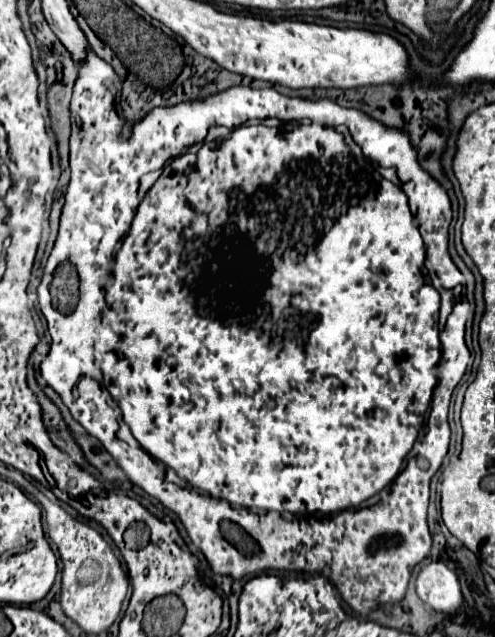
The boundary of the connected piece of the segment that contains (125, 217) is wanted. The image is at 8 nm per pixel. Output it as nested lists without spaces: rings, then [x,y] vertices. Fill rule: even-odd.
[[[89,50],[89,54],[87,54],[87,60],[85,60],[85,64],[79,64],[79,66],[77,66],[77,70],[79,70],[79,78],[77,78],[77,82],[75,82],[75,88],[73,88],[73,98],[71,98],[71,116],[73,116],[73,120],[71,120],[71,130],[73,130],[73,132],[71,132],[71,158],[69,158],[69,162],[71,162],[71,182],[69,182],[69,188],[67,188],[67,196],[65,196],[65,208],[63,208],[63,214],[61,214],[61,226],[59,226],[59,236],[57,236],[57,242],[55,242],[55,248],[53,248],[53,258],[63,258],[63,260],[55,260],[55,262],[53,262],[53,264],[49,264],[49,268],[47,268],[47,274],[45,274],[45,278],[43,278],[43,282],[41,282],[41,286],[39,286],[39,306],[41,306],[41,312],[43,312],[43,316],[45,316],[45,318],[47,318],[47,322],[49,322],[49,330],[51,330],[51,337],[52,337],[52,342],[51,342],[51,350],[49,350],[49,354],[47,354],[47,358],[45,358],[45,360],[43,360],[43,362],[41,362],[41,374],[43,374],[43,378],[45,378],[45,380],[47,380],[47,384],[49,384],[49,386],[53,386],[53,388],[55,388],[55,390],[57,390],[57,392],[59,392],[59,394],[61,394],[61,398],[63,398],[63,402],[65,402],[65,406],[67,406],[67,408],[69,408],[69,410],[71,410],[71,414],[73,414],[73,416],[75,416],[75,414],[77,414],[77,410],[78,410],[78,409],[80,409],[80,411],[81,411],[81,412],[80,412],[80,413],[82,413],[82,414],[81,414],[81,415],[82,415],[82,416],[80,416],[80,417],[73,417],[73,418],[74,418],[74,419],[75,419],[75,420],[77,420],[77,421],[78,421],[78,422],[79,422],[79,423],[80,423],[80,424],[81,424],[81,425],[82,425],[82,426],[83,426],[83,428],[84,428],[84,429],[85,429],[85,430],[86,430],[86,431],[87,431],[87,432],[89,432],[89,434],[93,434],[93,436],[97,436],[97,438],[99,438],[99,440],[101,440],[101,442],[103,442],[103,446],[105,446],[105,448],[107,448],[107,450],[109,450],[109,452],[111,452],[111,456],[113,456],[113,458],[115,458],[115,460],[117,460],[117,464],[119,464],[119,466],[121,466],[121,468],[123,468],[123,470],[125,470],[125,474],[127,474],[127,476],[129,476],[129,478],[131,478],[131,480],[133,480],[133,482],[135,482],[135,484],[139,484],[139,486],[141,486],[141,488],[143,488],[143,490],[145,490],[145,492],[147,492],[147,494],[151,494],[151,496],[155,496],[155,498],[157,498],[157,500],[161,500],[161,502],[163,502],[163,504],[165,504],[165,506],[167,506],[167,508],[171,508],[171,510],[173,510],[173,512],[175,512],[175,514],[177,514],[177,516],[179,516],[179,518],[181,518],[181,522],[183,522],[183,524],[185,524],[185,528],[187,528],[187,532],[189,532],[189,536],[191,536],[191,540],[193,540],[193,544],[195,544],[195,546],[199,546],[199,548],[201,548],[201,552],[203,552],[203,554],[205,554],[205,558],[207,558],[207,560],[209,560],[209,564],[211,564],[211,568],[213,568],[213,570],[215,570],[215,572],[217,572],[217,574],[221,574],[221,576],[233,576],[233,578],[243,578],[243,576],[247,576],[247,574],[257,574],[257,572],[263,572],[263,570],[293,570],[293,572],[297,572],[297,574],[303,574],[303,576],[309,576],[309,578],[313,578],[313,576],[315,576],[315,574],[321,574],[321,576],[323,576],[323,578],[327,578],[327,580],[326,580],[326,581],[327,581],[327,582],[326,582],[326,584],[331,584],[331,586],[333,586],[333,588],[335,588],[335,592],[337,592],[337,598],[339,598],[339,600],[341,600],[341,602],[342,602],[342,601],[343,601],[343,600],[345,600],[345,604],[347,604],[347,606],[349,606],[349,608],[351,608],[351,610],[353,610],[353,612],[355,612],[355,614],[357,614],[357,616],[361,616],[361,618],[369,618],[369,612],[371,612],[371,610],[373,610],[373,608],[375,608],[375,606],[377,606],[377,604],[387,604],[387,602],[399,602],[399,600],[403,600],[403,596],[405,596],[405,590],[407,590],[407,582],[409,582],[409,576],[411,576],[411,570],[413,570],[413,568],[415,568],[415,564],[419,564],[419,562],[421,562],[421,560],[423,560],[423,558],[427,558],[427,556],[429,556],[429,550],[431,550],[431,532],[429,532],[429,526],[427,526],[427,504],[429,504],[429,482],[431,482],[431,478],[433,478],[433,474],[435,474],[435,472],[437,472],[437,470],[439,470],[439,466],[441,466],[441,462],[443,462],[443,458],[445,458],[445,454],[447,454],[447,448],[449,448],[449,434],[451,434],[451,432],[449,432],[449,422],[447,422],[447,410],[449,410],[449,400],[451,400],[451,394],[453,394],[453,390],[455,390],[455,386],[457,386],[457,384],[459,384],[459,380],[461,380],[461,378],[463,378],[463,376],[464,376],[464,374],[466,374],[466,373],[467,373],[467,372],[470,372],[470,371],[471,371],[471,369],[472,369],[472,364],[473,364],[473,355],[472,355],[472,353],[471,353],[471,352],[470,352],[470,351],[469,351],[469,349],[468,349],[468,347],[467,347],[467,344],[466,344],[466,342],[465,342],[465,325],[466,325],[466,322],[467,322],[467,319],[468,319],[468,316],[469,316],[469,310],[470,310],[470,308],[468,308],[468,307],[463,307],[463,306],[462,306],[462,305],[459,305],[459,304],[458,304],[458,305],[457,305],[457,303],[455,303],[455,305],[454,305],[454,308],[453,308],[453,311],[452,311],[452,313],[451,313],[451,314],[450,314],[450,315],[449,315],[449,317],[448,317],[448,319],[447,319],[447,322],[446,322],[446,324],[445,324],[445,326],[444,326],[444,328],[443,328],[443,329],[442,329],[442,330],[441,330],[441,332],[440,332],[440,342],[439,342],[439,328],[437,328],[437,322],[439,322],[439,292],[437,292],[437,290],[439,290],[439,286],[441,286],[441,288],[445,288],[445,290],[453,290],[453,288],[455,288],[455,286],[459,286],[459,284],[465,284],[465,278],[463,278],[463,274],[461,274],[461,272],[459,272],[459,270],[457,270],[457,266],[455,266],[455,264],[453,264],[453,260],[451,260],[451,256],[449,256],[449,248],[447,248],[447,246],[449,246],[449,224],[451,224],[451,202],[449,202],[449,196],[447,196],[447,192],[445,192],[445,190],[443,190],[443,188],[441,188],[441,186],[439,186],[439,182],[435,182],[435,180],[433,180],[433,178],[431,178],[431,176],[429,176],[429,174],[427,174],[427,172],[423,172],[423,170],[421,170],[421,166],[419,166],[419,162],[417,162],[417,152],[415,152],[415,150],[413,150],[413,146],[411,146],[411,142],[409,142],[409,136],[407,136],[407,134],[405,134],[405,132],[401,132],[401,130],[395,130],[395,128],[387,128],[387,126],[383,126],[383,124],[379,124],[379,122],[377,122],[377,120],[373,120],[373,118],[369,118],[369,116],[365,116],[365,114],[363,114],[363,112],[357,112],[357,110],[353,110],[353,108],[341,108],[341,106],[339,106],[339,104],[335,104],[335,102],[333,102],[333,100],[327,100],[327,98],[321,98],[321,100],[303,100],[303,98],[289,98],[289,96],[283,96],[283,94],[279,94],[279,92],[277,92],[277,90],[273,90],[273,88],[265,88],[265,90],[253,90],[253,88],[247,88],[247,86],[233,86],[233,88],[229,88],[229,90],[225,90],[225,92],[219,92],[219,94],[213,94],[213,96],[209,96],[209,98],[205,98],[205,100],[197,100],[197,102],[183,102],[183,104],[177,104],[177,106],[169,106],[169,108],[153,108],[153,110],[151,110],[151,112],[149,112],[149,114],[147,114],[147,116],[145,116],[145,118],[143,118],[143,120],[141,120],[141,122],[137,122],[137,124],[135,124],[135,128],[133,128],[133,134],[131,134],[131,138],[123,138],[123,132],[121,132],[121,130],[123,130],[123,124],[125,124],[125,120],[123,120],[123,118],[121,118],[121,116],[123,116],[123,112],[121,112],[121,108],[119,108],[119,106],[117,106],[117,102],[115,102],[115,100],[117,100],[117,96],[119,96],[119,92],[121,92],[121,82],[119,82],[119,76],[117,76],[117,74],[115,74],[115,72],[113,72],[113,68],[111,68],[111,66],[109,66],[109,64],[107,64],[107,62],[103,62],[103,60],[101,60],[101,58],[99,58],[99,56],[97,56],[97,54],[95,54],[95,52],[93,52],[93,50]],[[265,118],[279,118],[279,120],[303,120],[303,118],[309,118],[309,120],[313,120],[313,122],[317,122],[317,124],[309,124],[309,126],[305,126],[305,124],[301,124],[301,122],[285,122],[285,124],[283,124],[283,126],[281,126],[281,128],[267,128],[267,126],[261,126],[261,124],[257,124],[257,126],[249,126],[249,124],[245,124],[245,122],[249,122],[249,120],[265,120]],[[211,124],[219,124],[219,126],[229,126],[229,128],[237,128],[237,126],[239,126],[239,124],[243,124],[243,126],[241,126],[241,128],[237,128],[237,130],[233,130],[233,132],[231,132],[231,134],[229,134],[229,136],[227,136],[227,138],[223,138],[223,140],[221,140],[221,144],[219,144],[219,148],[211,148],[211,146],[209,146],[209,144],[203,144],[203,146],[201,146],[201,150],[199,150],[199,152],[187,152],[187,154],[183,154],[183,152],[185,152],[185,150],[187,150],[187,148],[191,148],[191,146],[193,146],[193,144],[199,144],[199,142],[203,142],[203,140],[205,140],[205,136],[207,136],[207,130],[209,130],[209,126],[211,126]],[[337,126],[347,126],[347,128],[349,128],[349,132],[351,132],[351,136],[353,136],[353,138],[355,138],[355,142],[357,142],[357,144],[359,144],[359,148],[361,148],[361,150],[363,150],[363,154],[365,154],[365,156],[367,156],[367,158],[373,158],[373,160],[375,160],[375,162],[377,162],[377,164],[379,164],[379,166],[383,166],[383,168],[395,168],[395,170],[397,170],[397,176],[399,176],[399,180],[401,180],[401,182],[403,182],[403,184],[405,184],[405,182],[409,182],[409,180],[415,180],[415,182],[417,182],[417,184],[419,184],[419,204],[417,204],[417,214],[415,214],[415,216],[413,216],[413,214],[411,214],[411,210],[409,210],[409,204],[407,204],[407,196],[405,196],[405,194],[403,194],[403,190],[401,190],[401,188],[397,188],[397,186],[395,186],[395,184],[391,184],[391,182],[389,182],[389,180],[385,180],[385,178],[381,178],[381,176],[379,176],[379,174],[377,174],[377,178],[373,178],[373,174],[363,174],[363,172],[361,172],[361,170],[363,170],[363,168],[369,168],[369,164],[367,164],[367,162],[365,162],[365,160],[359,160],[359,158],[355,158],[355,156],[353,156],[353,152],[351,152],[351,150],[349,150],[349,146],[347,146],[347,144],[345,144],[345,140],[343,140],[343,136],[341,136],[341,134],[339,134],[339,132],[337,132],[337,130],[333,130],[333,128],[337,128]],[[161,168],[163,168],[163,174],[161,174],[161,178],[159,178],[159,180],[157,180],[157,182],[155,182],[155,186],[153,186],[153,188],[151,188],[151,190],[149,190],[149,194],[147,194],[147,196],[145,196],[145,200],[143,200],[143,202],[141,202],[141,206],[139,206],[139,208],[137,208],[137,204],[139,204],[139,198],[137,198],[137,186],[139,186],[139,178],[141,178],[141,176],[143,176],[143,174],[147,174],[147,172],[153,172],[153,170],[161,170]],[[281,240],[293,240],[293,244],[297,244],[297,246],[299,246],[299,240],[309,240],[309,242],[315,242],[315,256],[311,256],[311,252],[307,252],[307,254],[305,254],[305,258],[303,258],[303,264],[301,264],[301,260],[299,260],[299,256],[295,256],[295,252],[293,252],[293,250],[297,250],[297,246],[293,246],[293,248],[291,248],[291,246],[289,246],[289,248],[285,248],[285,250],[283,250],[283,254],[281,254]],[[57,262],[69,262],[69,264],[73,264],[73,266],[75,266],[75,270],[77,270],[77,273],[78,273],[78,276],[79,276],[79,280],[80,280],[80,284],[79,284],[79,304],[77,304],[77,308],[75,308],[75,312],[73,312],[73,314],[69,314],[69,316],[63,316],[63,314],[59,314],[59,312],[57,312],[57,310],[53,310],[53,306],[51,306],[51,294],[49,294],[49,282],[51,282],[51,278],[53,278],[53,272],[55,272],[55,268],[57,268]],[[427,408],[429,408],[429,418],[427,418],[427,426],[425,426],[425,436],[423,436],[423,440],[421,440],[421,444],[419,444],[419,452],[417,452],[417,454],[415,454],[415,462],[411,462],[411,460],[409,460],[409,462],[407,462],[407,466],[405,466],[405,470],[403,470],[403,472],[401,472],[401,474],[399,474],[399,470],[401,470],[401,466],[403,466],[403,458],[405,458],[405,456],[407,456],[407,452],[409,452],[409,450],[411,450],[411,448],[413,448],[413,444],[415,444],[415,440],[417,440],[417,434],[419,434],[419,430],[421,430],[421,428],[423,428],[423,424],[425,424],[425,410],[427,410]],[[123,420],[125,420],[125,422],[127,422],[127,424],[129,424],[129,428],[131,428],[131,432],[133,432],[133,436],[135,436],[135,438],[137,438],[137,442],[133,442],[133,444],[127,444],[127,442],[123,442],[123,440],[119,440],[119,438],[117,438],[117,432],[119,432],[119,428],[121,428],[121,426],[125,426],[125,422],[123,422]],[[139,444],[141,444],[141,446],[143,446],[143,448],[145,448],[145,450],[147,450],[147,452],[149,452],[149,454],[151,454],[151,456],[153,456],[153,458],[155,458],[155,460],[159,460],[159,462],[163,462],[163,464],[165,464],[165,466],[167,466],[167,468],[175,468],[175,470],[177,470],[177,474],[179,474],[179,478],[183,478],[183,480],[187,480],[187,482],[189,482],[189,484],[191,484],[191,486],[193,486],[193,488],[189,488],[189,486],[185,486],[185,488],[183,488],[183,486],[177,486],[177,484],[171,484],[171,482],[165,482],[165,474],[167,474],[167,470],[165,470],[165,468],[161,468],[161,466],[159,466],[159,464],[157,464],[157,462],[155,462],[155,460],[147,460],[147,452],[143,452],[143,448],[139,448]],[[419,458],[425,458],[425,460],[427,460],[427,462],[429,462],[429,466],[427,466],[427,468],[425,468],[425,470],[421,470],[421,468],[419,468],[419,466],[417,466],[417,460],[419,460]],[[387,484],[391,484],[391,488],[389,488],[389,496],[387,496],[387,498],[385,498],[385,500],[383,500],[383,502],[379,502],[379,504],[375,504],[375,506],[367,506],[367,508],[353,508],[353,506],[359,506],[359,504],[361,504],[361,502],[363,502],[363,500],[367,500],[367,498],[371,498],[371,496],[373,496],[373,494],[377,494],[377,492],[379,492],[379,490],[383,490],[383,488],[385,488],[385,486],[387,486]],[[246,508],[251,508],[251,510],[273,510],[273,512],[291,512],[291,514],[295,514],[295,516],[307,516],[307,514],[317,514],[317,512],[321,512],[321,514],[335,514],[335,516],[325,516],[325,518],[313,518],[313,517],[296,517],[296,518],[295,518],[295,519],[293,519],[293,520],[288,520],[288,519],[287,519],[287,518],[283,518],[283,516],[282,516],[282,515],[280,515],[280,514],[277,514],[277,513],[274,513],[274,516],[273,516],[273,518],[272,518],[272,512],[268,512],[268,513],[266,513],[266,514],[259,514],[259,512],[252,512],[252,511],[251,511],[251,510],[249,510],[249,509],[246,509]],[[221,520],[231,520],[231,522],[234,522],[234,523],[237,523],[237,524],[238,524],[238,525],[240,525],[240,526],[241,526],[241,527],[243,527],[243,528],[244,528],[244,530],[245,530],[245,531],[246,531],[246,532],[247,532],[247,533],[248,533],[248,534],[249,534],[249,535],[250,535],[250,536],[251,536],[251,537],[252,537],[252,538],[253,538],[253,539],[254,539],[254,540],[255,540],[255,542],[257,542],[257,543],[258,543],[258,545],[259,545],[259,554],[251,554],[251,556],[245,556],[245,554],[241,554],[241,552],[239,552],[239,550],[237,550],[237,548],[235,548],[235,546],[233,546],[233,544],[229,544],[229,542],[227,542],[227,540],[225,540],[225,538],[223,538],[223,536],[221,536],[221,532],[219,532],[219,522],[221,522]]]

